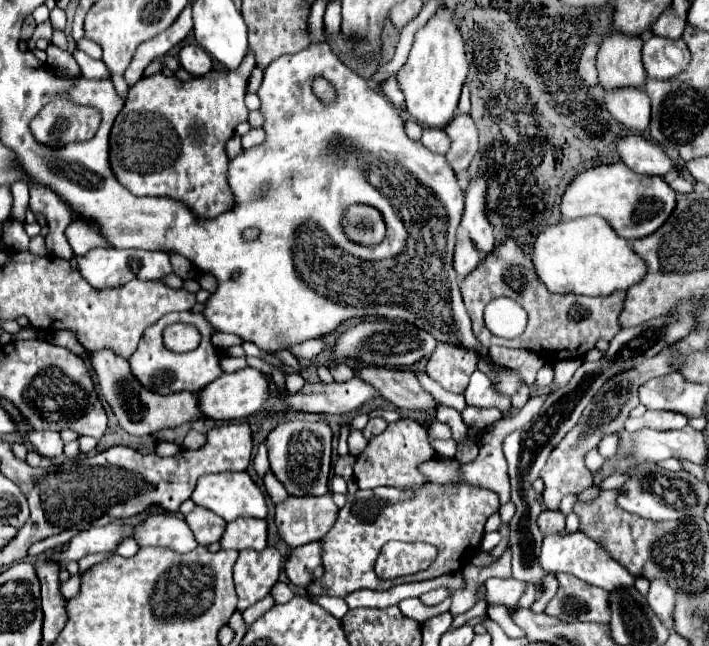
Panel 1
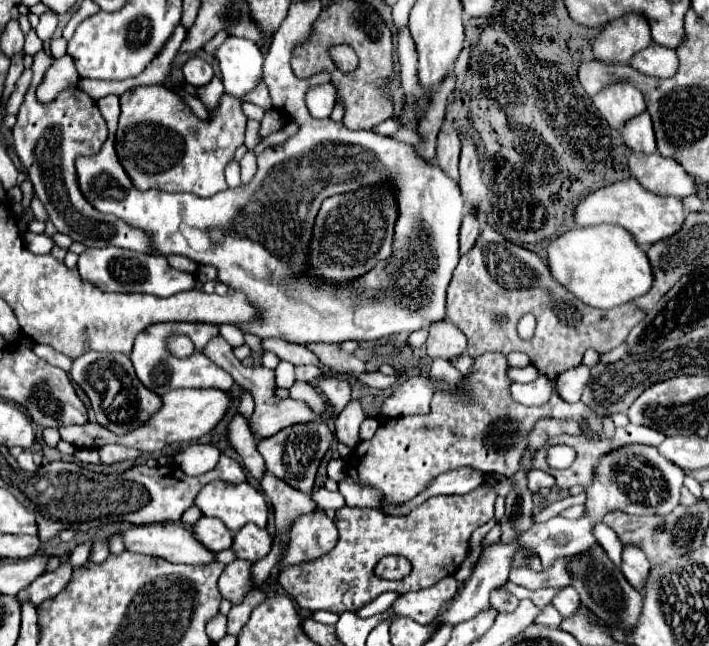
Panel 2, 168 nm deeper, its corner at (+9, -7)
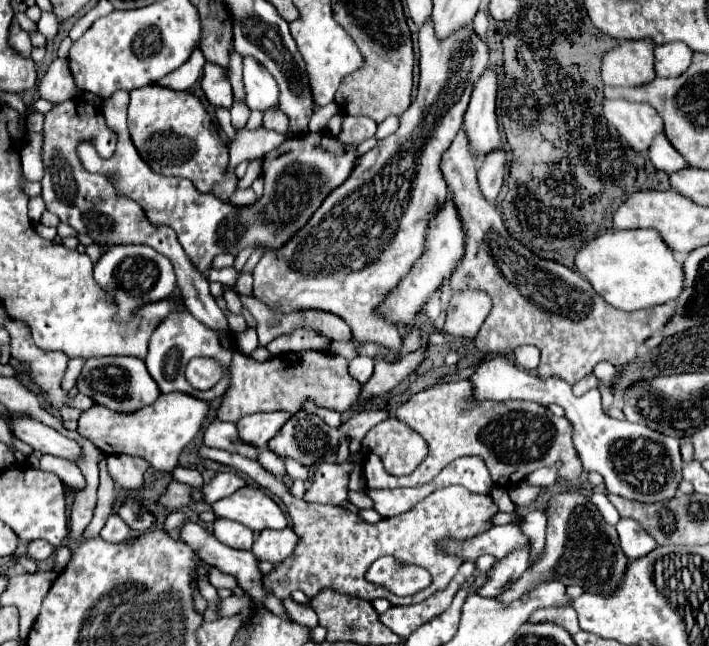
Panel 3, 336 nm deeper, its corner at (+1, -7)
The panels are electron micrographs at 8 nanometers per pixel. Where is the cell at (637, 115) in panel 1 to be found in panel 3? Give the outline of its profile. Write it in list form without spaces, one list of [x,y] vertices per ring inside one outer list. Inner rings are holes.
[[[657,133],[657,135],[653,137],[653,141],[651,141],[647,153],[649,153],[651,163],[653,163],[657,169],[665,171],[665,173],[673,173],[673,171],[679,171],[679,169],[689,167],[689,165],[685,163],[685,159],[683,159],[683,157],[673,149],[673,145],[667,141],[665,133]]]

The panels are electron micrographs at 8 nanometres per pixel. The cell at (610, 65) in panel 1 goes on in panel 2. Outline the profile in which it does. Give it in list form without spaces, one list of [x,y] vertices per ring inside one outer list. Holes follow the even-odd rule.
[[[615,83],[613,87],[605,87],[605,91],[593,97],[593,105],[599,109],[601,117],[605,117],[607,123],[617,131],[621,131],[629,119],[645,111],[645,99],[641,91],[629,83]]]

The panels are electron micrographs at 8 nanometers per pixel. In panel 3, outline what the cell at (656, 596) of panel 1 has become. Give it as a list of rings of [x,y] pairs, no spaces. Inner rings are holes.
[[[621,519],[617,525],[617,533],[621,539],[621,549],[629,561],[641,559],[657,547],[655,539],[633,519]]]

